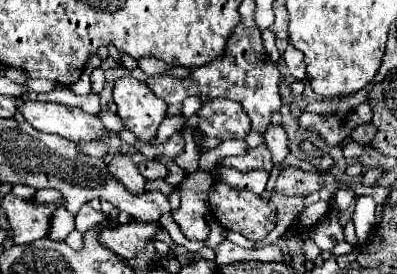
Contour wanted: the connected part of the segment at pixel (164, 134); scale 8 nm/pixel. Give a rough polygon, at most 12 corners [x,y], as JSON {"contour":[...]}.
{"contour":[[182,116],[165,118],[157,130],[154,145],[166,142],[181,131]]}

